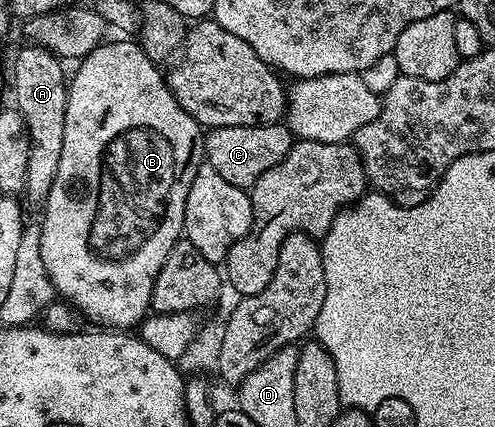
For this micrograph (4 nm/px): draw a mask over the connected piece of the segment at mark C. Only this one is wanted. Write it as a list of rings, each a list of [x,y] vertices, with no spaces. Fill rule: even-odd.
[[[286,125],[274,126],[216,126],[206,131],[203,153],[206,165],[217,168],[217,173],[229,184],[250,188],[269,168],[281,164],[293,145],[293,135]]]

